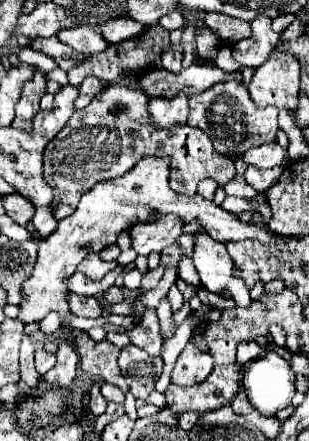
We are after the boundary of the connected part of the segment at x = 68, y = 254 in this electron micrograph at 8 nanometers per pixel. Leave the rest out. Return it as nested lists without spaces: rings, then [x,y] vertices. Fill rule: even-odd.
[[[143,158],[133,170],[129,170],[125,176],[115,178],[115,180],[105,180],[99,182],[95,188],[91,188],[79,202],[77,210],[59,220],[57,230],[39,242],[39,254],[37,254],[37,262],[35,262],[35,270],[33,276],[27,278],[21,286],[23,292],[23,300],[19,304],[19,320],[23,324],[31,324],[31,322],[39,322],[43,320],[51,310],[57,310],[63,322],[70,320],[70,326],[73,333],[87,332],[93,327],[101,327],[104,323],[113,323],[123,326],[123,322],[129,318],[133,320],[133,326],[125,326],[133,328],[138,325],[135,318],[122,315],[100,316],[96,319],[82,318],[73,315],[67,304],[67,296],[69,296],[69,288],[67,288],[67,278],[75,274],[77,264],[89,254],[89,252],[99,252],[101,248],[105,248],[107,244],[113,244],[117,240],[117,234],[123,230],[131,230],[131,226],[137,222],[153,222],[163,214],[177,214],[181,216],[183,222],[191,222],[191,220],[201,220],[201,226],[207,230],[207,234],[217,240],[217,242],[239,242],[239,240],[259,240],[259,242],[269,242],[273,238],[277,238],[279,234],[269,230],[269,228],[261,228],[257,224],[251,222],[243,222],[239,220],[237,214],[223,210],[221,206],[217,206],[213,200],[205,200],[203,196],[181,196],[175,194],[169,188],[169,158]],[[149,210],[157,210],[159,214],[155,218],[149,216]]]

